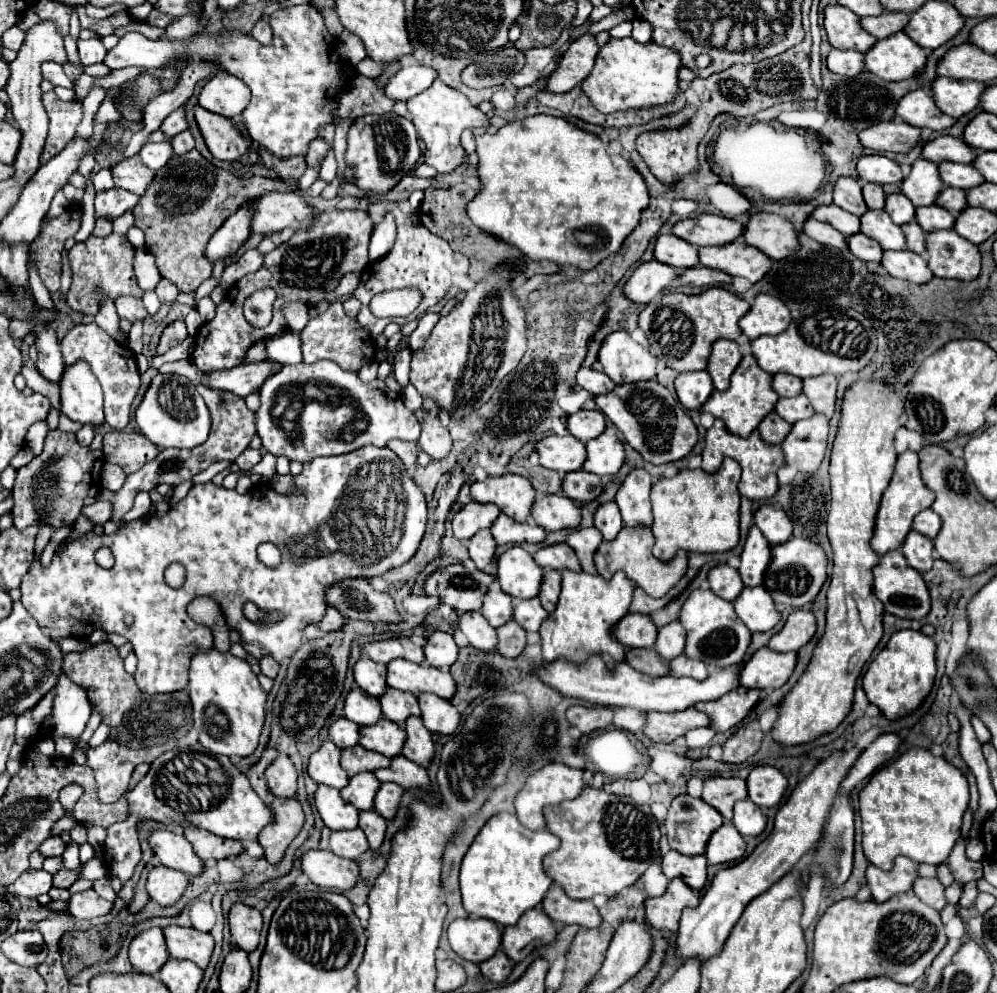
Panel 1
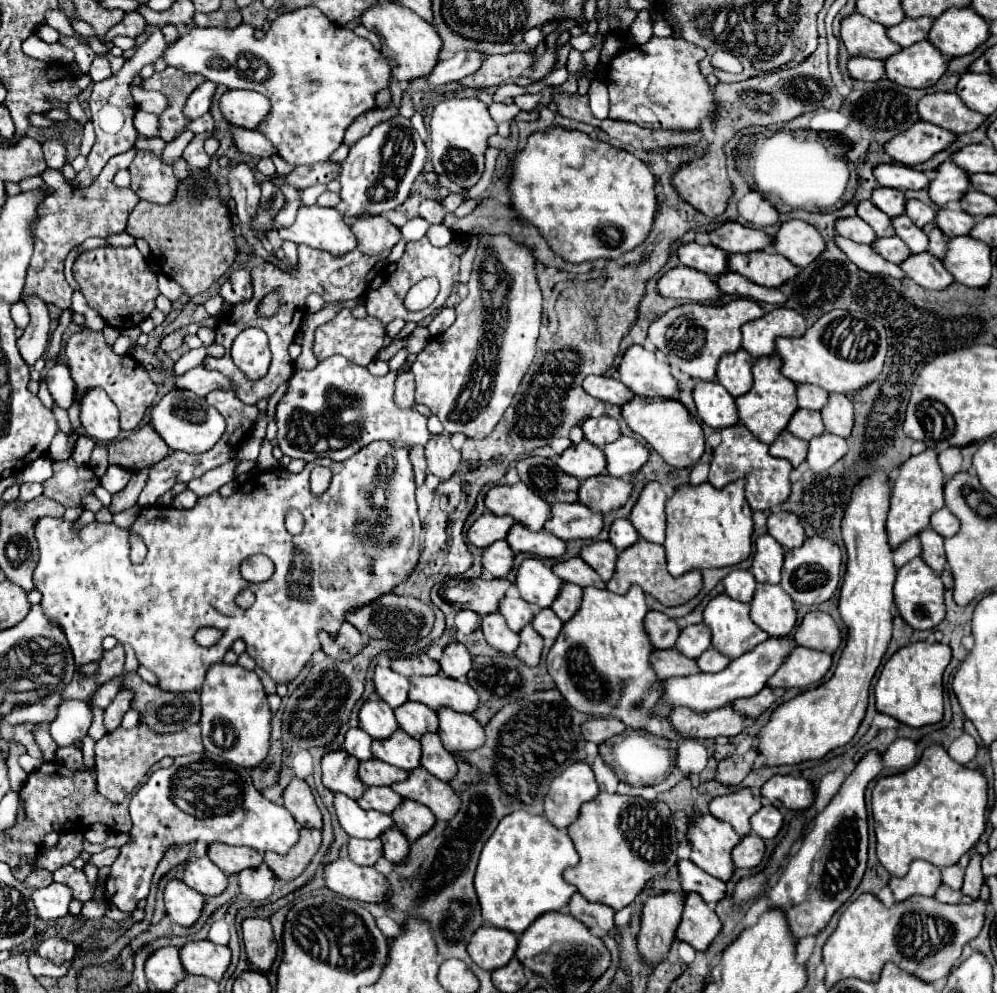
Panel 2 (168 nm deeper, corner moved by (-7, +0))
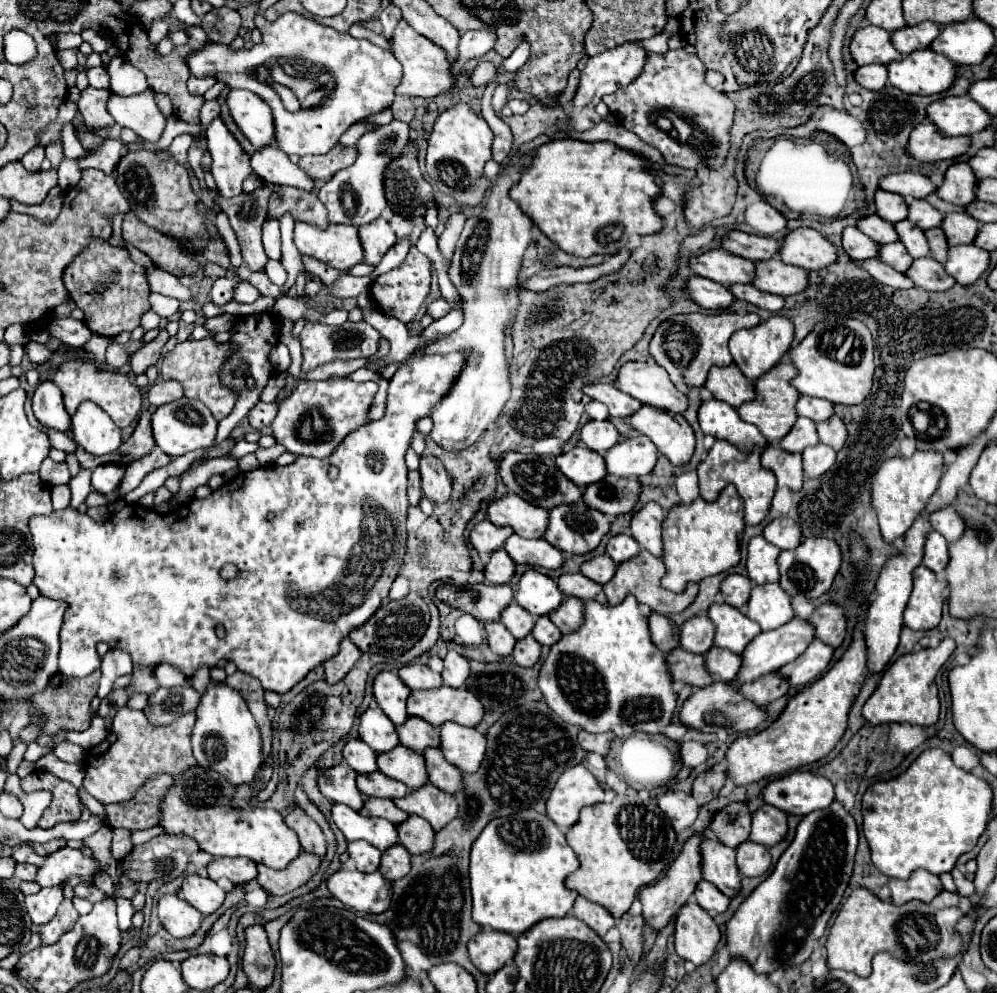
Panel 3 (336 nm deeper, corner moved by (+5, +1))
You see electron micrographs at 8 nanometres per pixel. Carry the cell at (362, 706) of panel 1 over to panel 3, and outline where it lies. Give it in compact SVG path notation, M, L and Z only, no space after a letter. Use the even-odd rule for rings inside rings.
M381 708L365 710L365 714L361 716L361 724L359 724L359 736L377 754L391 752L399 742L393 722L383 714Z

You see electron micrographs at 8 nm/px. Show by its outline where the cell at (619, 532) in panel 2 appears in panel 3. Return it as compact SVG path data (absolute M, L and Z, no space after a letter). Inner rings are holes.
M627 534L613 536L607 544L607 554L615 560L615 564L621 564L621 562L627 562L627 560L635 558L639 552L641 552L639 544Z

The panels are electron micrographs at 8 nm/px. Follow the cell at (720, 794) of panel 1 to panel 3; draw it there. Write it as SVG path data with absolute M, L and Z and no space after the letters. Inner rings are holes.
M733 802L721 812L717 812L711 820L711 830L721 840L721 844L729 848L737 848L739 844L749 840L751 832L751 814L743 802ZM735 818L735 820L731 820Z

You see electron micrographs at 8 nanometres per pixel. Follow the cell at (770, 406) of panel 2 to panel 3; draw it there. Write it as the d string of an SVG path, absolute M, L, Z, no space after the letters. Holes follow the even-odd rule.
M777 364L773 370L769 370L759 380L755 380L757 398L753 402L747 402L741 408L737 408L739 416L745 422L755 424L771 444L777 444L793 428L793 424L797 420L795 404L797 404L797 400L799 400L801 394L797 392L797 388L791 386L793 376L797 376L797 368L793 364Z

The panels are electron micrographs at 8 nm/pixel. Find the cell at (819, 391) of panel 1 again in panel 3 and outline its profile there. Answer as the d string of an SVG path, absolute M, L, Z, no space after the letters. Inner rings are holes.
M831 416L825 422L817 424L817 434L823 444L829 444L835 452L839 452L847 440L847 428L839 416Z

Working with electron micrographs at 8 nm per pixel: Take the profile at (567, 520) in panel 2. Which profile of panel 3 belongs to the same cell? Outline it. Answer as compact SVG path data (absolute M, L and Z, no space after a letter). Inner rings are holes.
M575 502L549 512L549 528L543 538L561 552L587 554L599 546L609 530L611 520L603 512L589 508L585 502Z

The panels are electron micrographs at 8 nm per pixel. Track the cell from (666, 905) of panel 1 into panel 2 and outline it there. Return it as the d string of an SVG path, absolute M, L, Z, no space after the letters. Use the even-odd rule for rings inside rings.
M687 893L683 905L683 917L675 931L675 937L687 941L697 951L705 951L709 943L719 935L719 931L721 931L721 921L715 915L715 911L707 907L701 895Z

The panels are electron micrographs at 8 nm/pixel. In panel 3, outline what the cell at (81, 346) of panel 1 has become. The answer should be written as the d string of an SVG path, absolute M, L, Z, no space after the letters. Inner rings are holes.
M71 360L71 362L65 362L53 382L59 386L59 390L63 392L63 400L65 400L65 408L67 412L73 416L73 412L77 410L77 406L85 400L91 400L95 404L99 404L109 416L111 420L119 426L119 428L125 428L129 426L139 410L141 410L141 390L137 386L133 386L127 376L123 374L117 374L117 372L101 372L97 370L91 362L85 362L85 360Z

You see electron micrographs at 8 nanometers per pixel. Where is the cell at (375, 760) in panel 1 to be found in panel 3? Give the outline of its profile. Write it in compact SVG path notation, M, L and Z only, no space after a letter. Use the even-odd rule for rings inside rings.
M373 772L373 774L359 774L357 776L357 788L365 794L365 796L373 796L373 798L389 798L389 800L397 800L401 796L407 796L407 786L385 778L385 774L381 772Z

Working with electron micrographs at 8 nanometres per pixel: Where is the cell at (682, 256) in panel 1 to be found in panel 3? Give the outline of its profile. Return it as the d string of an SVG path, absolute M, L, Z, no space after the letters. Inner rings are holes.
M711 250L691 258L691 270L703 278L715 280L729 288L729 284L751 284L755 276L755 264L727 250Z

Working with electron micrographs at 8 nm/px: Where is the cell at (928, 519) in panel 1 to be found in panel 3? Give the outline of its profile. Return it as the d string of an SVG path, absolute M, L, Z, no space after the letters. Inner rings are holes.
M947 506L941 512L935 512L931 516L931 524L933 524L933 528L937 532L941 532L947 538L947 542L959 540L963 536L963 532L965 532L965 522L963 522L963 518L957 514L957 510L953 506Z

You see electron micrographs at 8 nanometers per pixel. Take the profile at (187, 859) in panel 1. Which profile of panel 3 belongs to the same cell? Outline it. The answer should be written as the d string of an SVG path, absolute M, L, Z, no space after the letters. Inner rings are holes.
M187 876L181 886L181 898L185 898L193 908L201 914L213 914L225 900L225 890L217 886L217 882L203 876Z

